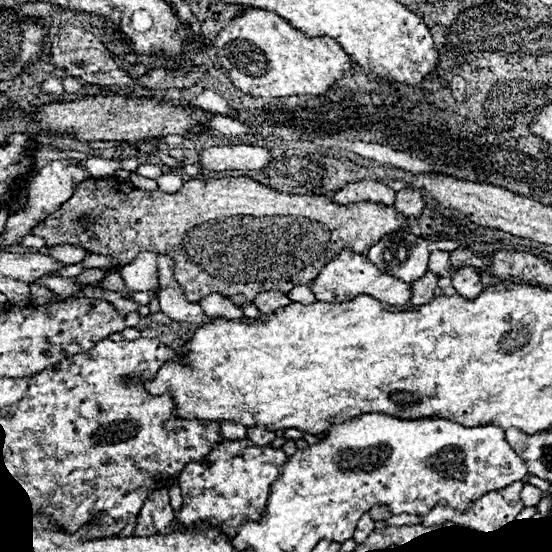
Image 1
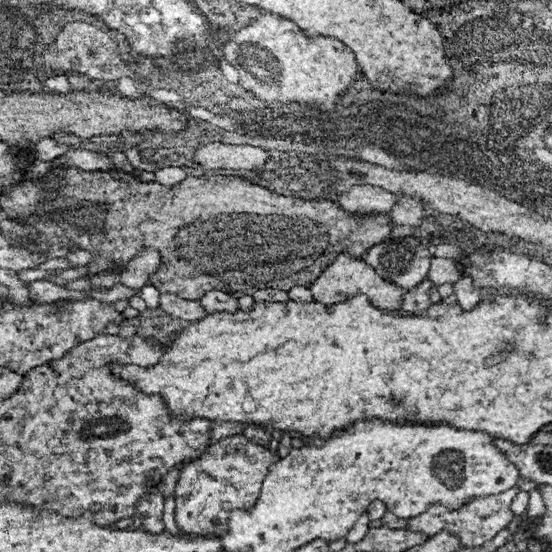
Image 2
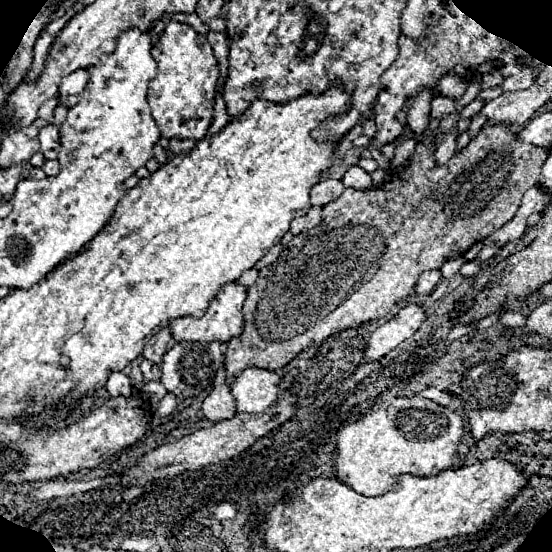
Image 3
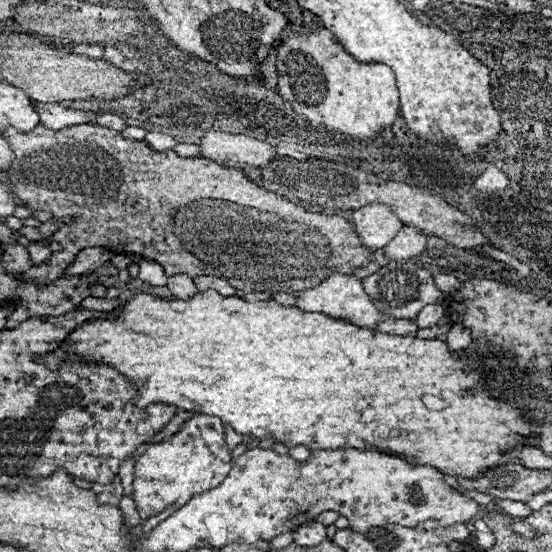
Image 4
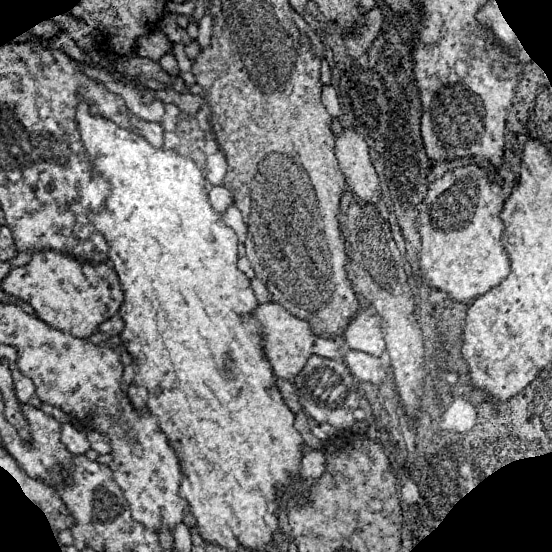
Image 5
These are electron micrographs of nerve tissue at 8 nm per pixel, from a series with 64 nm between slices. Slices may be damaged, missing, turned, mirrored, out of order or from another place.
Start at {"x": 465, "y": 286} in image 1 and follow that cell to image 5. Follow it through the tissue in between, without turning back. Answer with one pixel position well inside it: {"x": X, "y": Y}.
{"x": 312, "y": 465}

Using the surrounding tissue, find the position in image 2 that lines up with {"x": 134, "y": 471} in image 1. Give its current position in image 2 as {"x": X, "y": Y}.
{"x": 128, "y": 467}

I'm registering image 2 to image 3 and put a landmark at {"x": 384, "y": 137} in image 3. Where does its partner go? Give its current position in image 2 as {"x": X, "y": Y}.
{"x": 103, "y": 311}

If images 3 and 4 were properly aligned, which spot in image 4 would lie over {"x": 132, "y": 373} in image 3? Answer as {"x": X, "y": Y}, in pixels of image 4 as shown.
{"x": 441, "y": 330}

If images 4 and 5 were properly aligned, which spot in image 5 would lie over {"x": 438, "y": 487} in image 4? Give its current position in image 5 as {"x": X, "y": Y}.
{"x": 180, "y": 524}

